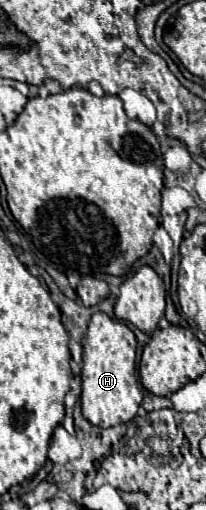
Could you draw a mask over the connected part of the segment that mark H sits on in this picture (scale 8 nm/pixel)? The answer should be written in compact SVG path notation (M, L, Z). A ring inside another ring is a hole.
M105 312L93 314L87 330L87 338L83 342L83 370L81 370L81 410L83 416L99 428L117 426L129 422L143 400L141 390L137 388L135 378L135 350L137 340L127 324L109 318Z

